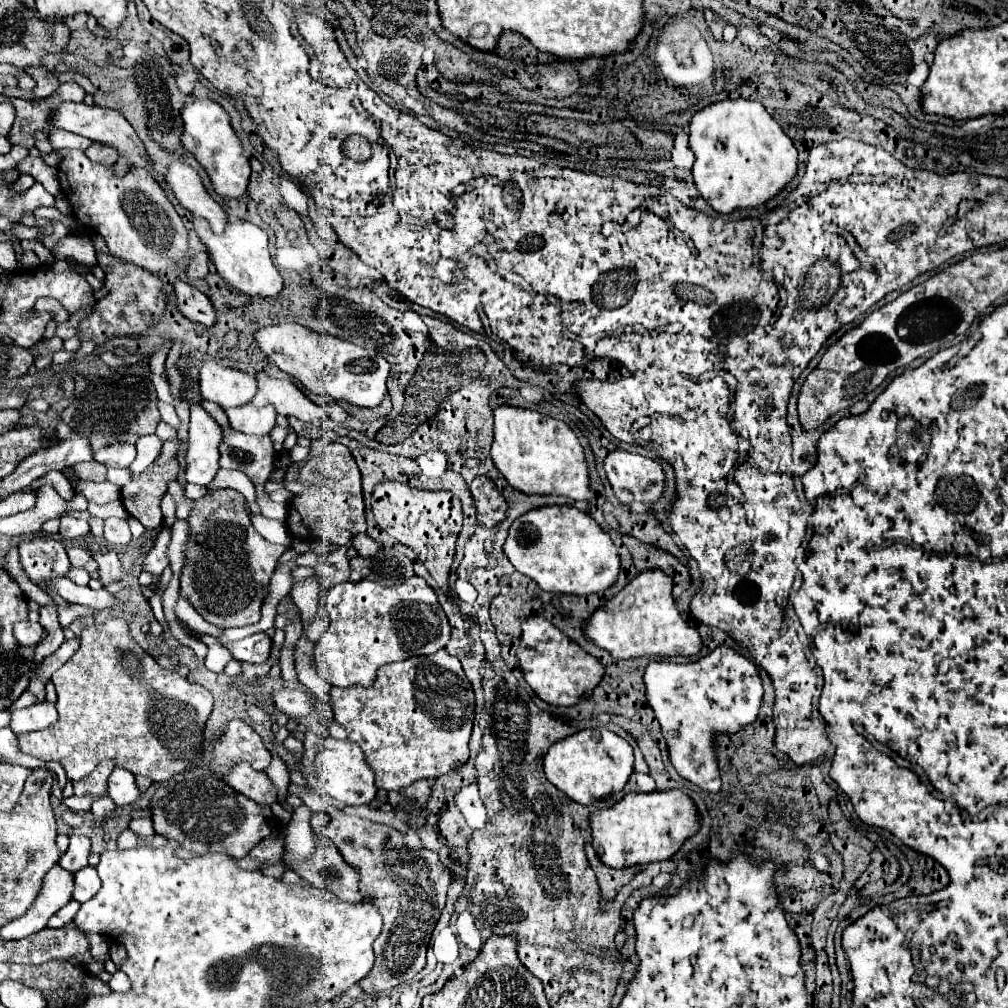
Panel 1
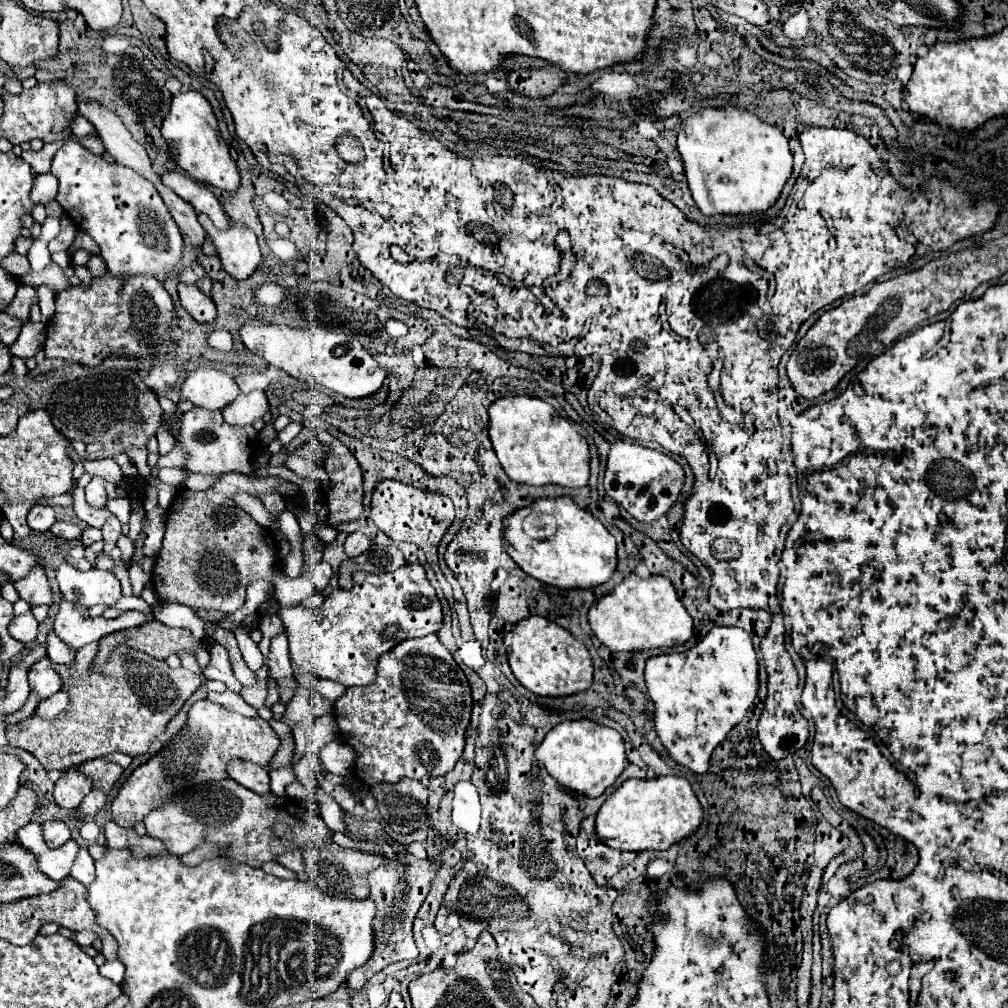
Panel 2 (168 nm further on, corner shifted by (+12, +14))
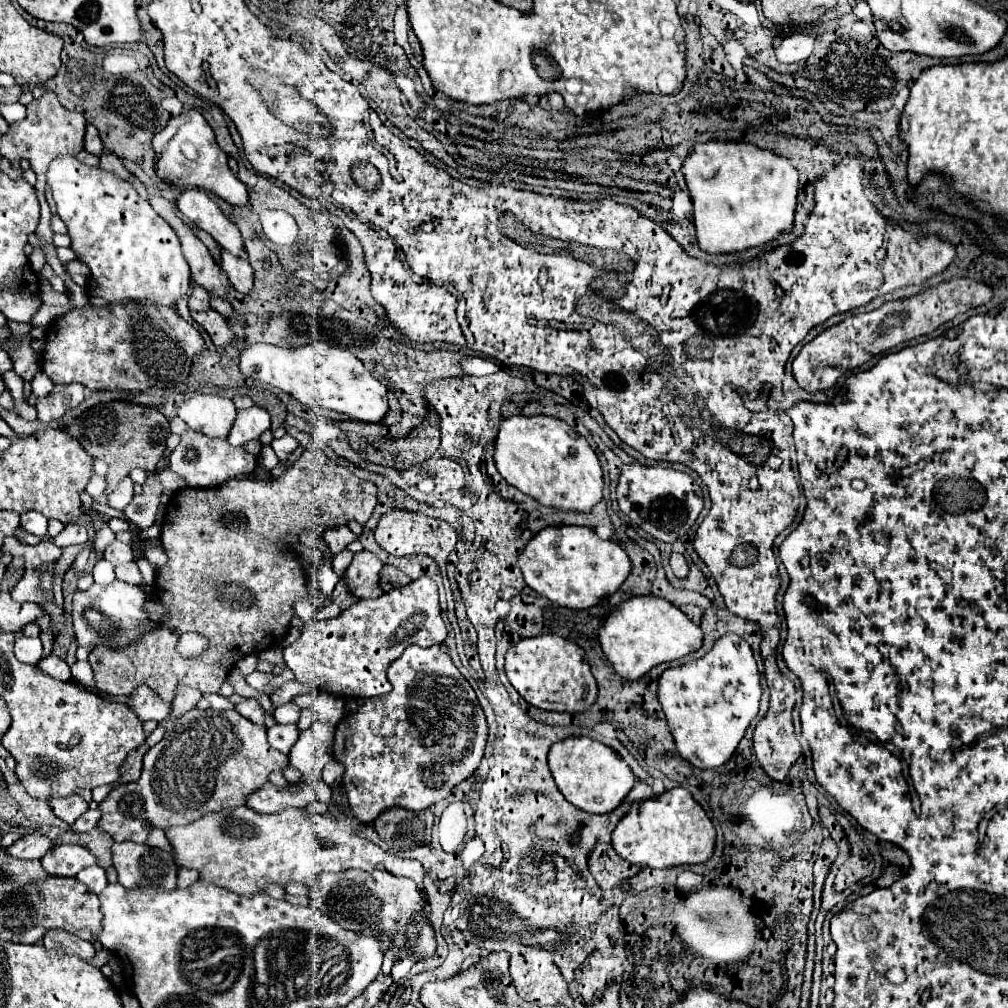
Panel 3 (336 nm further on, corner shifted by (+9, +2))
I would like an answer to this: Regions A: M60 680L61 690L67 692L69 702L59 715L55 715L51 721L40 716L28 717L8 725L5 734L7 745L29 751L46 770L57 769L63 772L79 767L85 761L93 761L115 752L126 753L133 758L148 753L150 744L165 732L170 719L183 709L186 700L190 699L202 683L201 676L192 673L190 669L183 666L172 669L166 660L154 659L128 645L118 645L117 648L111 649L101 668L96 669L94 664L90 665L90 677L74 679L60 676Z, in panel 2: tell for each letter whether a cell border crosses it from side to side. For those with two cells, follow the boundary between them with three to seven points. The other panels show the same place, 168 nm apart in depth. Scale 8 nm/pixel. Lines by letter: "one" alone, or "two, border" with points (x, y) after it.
A: one

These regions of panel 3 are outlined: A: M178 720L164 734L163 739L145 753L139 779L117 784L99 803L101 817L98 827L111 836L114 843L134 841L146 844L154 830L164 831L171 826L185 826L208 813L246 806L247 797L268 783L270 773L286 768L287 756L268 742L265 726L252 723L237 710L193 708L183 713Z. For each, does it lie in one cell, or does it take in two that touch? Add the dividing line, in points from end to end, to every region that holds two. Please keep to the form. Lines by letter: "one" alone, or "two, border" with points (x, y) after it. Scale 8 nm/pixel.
A: one

